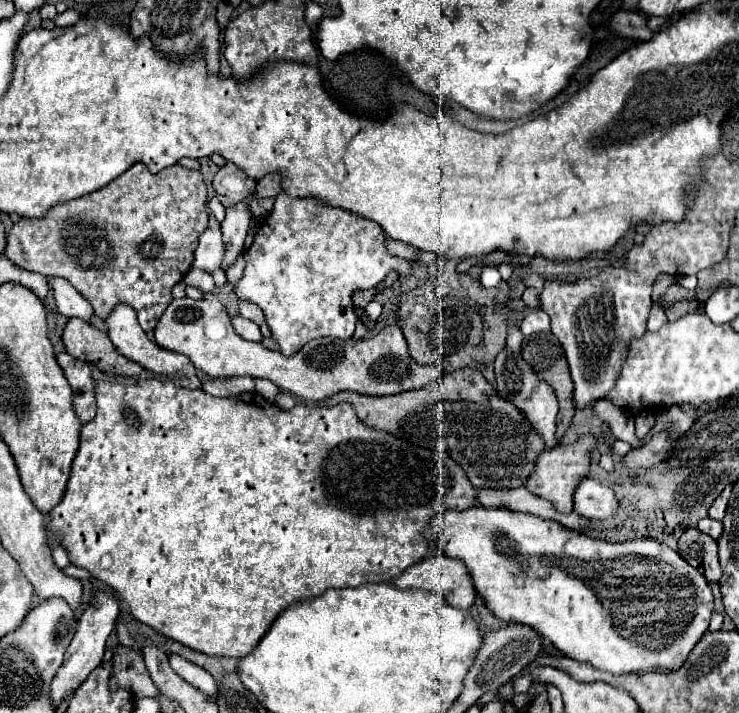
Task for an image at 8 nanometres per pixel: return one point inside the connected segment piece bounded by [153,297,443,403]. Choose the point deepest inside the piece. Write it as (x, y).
(201, 330)

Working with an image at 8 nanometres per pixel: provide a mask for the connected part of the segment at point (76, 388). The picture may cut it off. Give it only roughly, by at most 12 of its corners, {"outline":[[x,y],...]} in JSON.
{"outline":[[57,353],[81,421],[95,417],[95,381],[85,361]]}

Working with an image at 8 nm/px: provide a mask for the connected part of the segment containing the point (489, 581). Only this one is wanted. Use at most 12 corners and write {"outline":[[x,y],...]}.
{"outline":[[531,513],[421,531],[497,619],[613,675],[679,669],[711,587],[657,539]]}

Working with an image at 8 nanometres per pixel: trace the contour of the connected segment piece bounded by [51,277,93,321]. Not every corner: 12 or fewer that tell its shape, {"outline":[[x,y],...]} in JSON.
{"outline":[[63,277],[51,279],[57,311],[89,321],[93,307]]}

